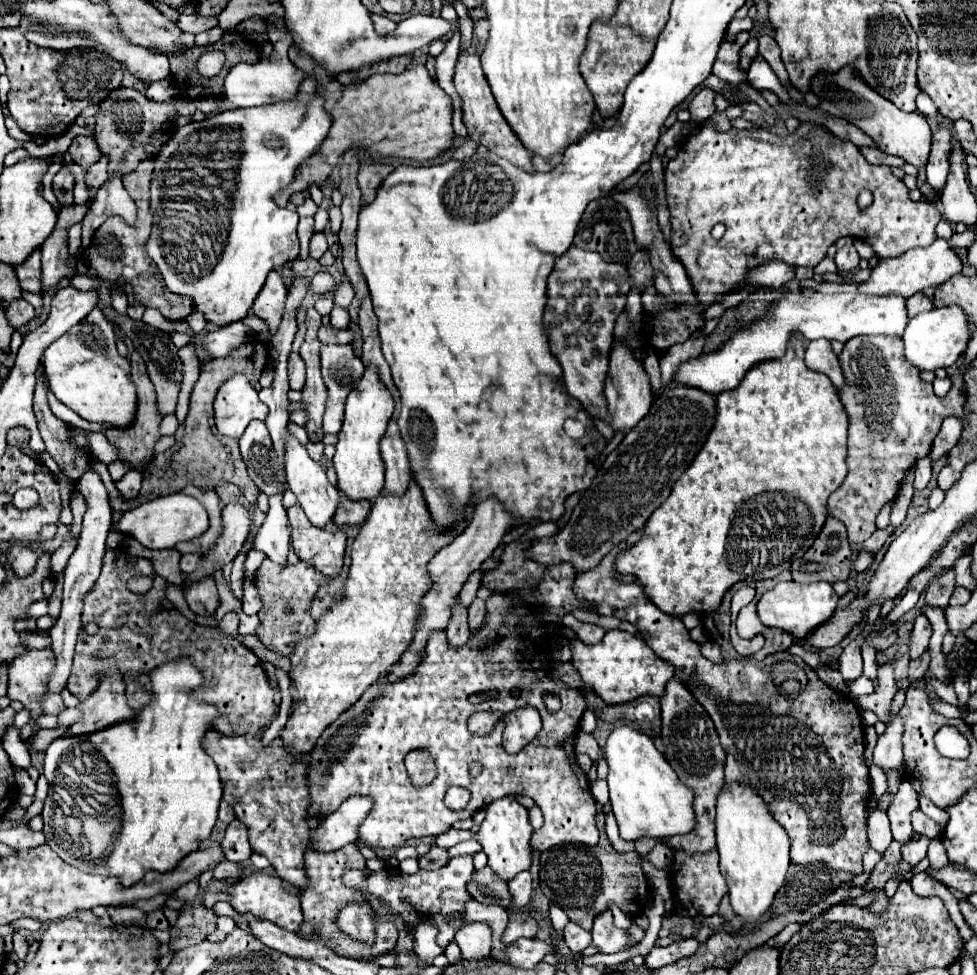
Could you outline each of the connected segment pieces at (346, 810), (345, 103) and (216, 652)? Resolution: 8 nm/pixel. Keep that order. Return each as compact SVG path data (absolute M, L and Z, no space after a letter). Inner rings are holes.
M353 796L345 800L337 812L329 814L315 830L311 830L309 848L315 852L333 852L357 840L357 828L371 810L371 800Z
M415 64L403 74L375 74L359 84L341 84L335 78L321 76L317 68L317 82L321 94L325 96L325 110L331 114L331 130L317 150L297 172L297 180L291 192L305 190L307 184L321 186L337 164L339 156L347 148L361 148L369 156L389 158L397 156L401 160L429 160L449 152L455 144L455 132L451 126L453 100L443 92L443 88L433 80L425 64Z
M107 548L105 556L103 556L103 566L101 566L101 576L97 578L95 586L85 594L85 612L81 614L83 626L89 622L97 622L99 632L89 636L87 632L79 632L77 638L77 646L75 646L75 660L73 660L73 670L67 682L67 688L79 698L83 700L85 696L89 696L95 686L97 686L97 674L103 674L105 670L99 670L101 664L97 664L97 660L93 658L107 658L113 660L113 664L119 668L119 672L123 674L125 680L125 696L127 696L127 704L133 710L139 710L141 706L145 706L145 702L149 700L149 678L147 672L159 664L165 664L167 660L175 660L179 656L191 656L193 664L197 664L197 668L201 668L201 672L207 678L205 686L215 686L215 692L205 692L201 694L201 700L215 704L223 718L221 718L221 728L225 730L227 736L235 736L235 734L257 734L261 728L265 728L267 724L271 724L271 720L275 718L275 714L279 712L279 706L275 704L273 698L273 690L267 682L265 670L261 660L237 638L223 634L223 630L219 628L211 628L211 626L199 626L191 620L187 620L181 612L177 610L163 610L161 612L161 590L167 590L167 580L161 578L155 570L153 570L153 562L147 558L135 558L131 556L125 548ZM133 576L149 576L153 578L153 588L147 594L135 594L127 588L127 580Z

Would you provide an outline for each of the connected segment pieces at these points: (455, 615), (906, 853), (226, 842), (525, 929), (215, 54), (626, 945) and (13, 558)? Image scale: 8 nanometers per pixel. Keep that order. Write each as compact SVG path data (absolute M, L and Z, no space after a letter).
M459 596L453 604L453 612L451 612L451 620L447 626L447 640L453 646L461 646L465 644L469 638L469 626L467 626L467 608L461 604Z
M921 836L917 842L909 842L901 848L901 854L903 854L903 860L915 868L925 856L927 856L927 844L929 844L929 838L927 836Z
M237 818L227 826L225 838L221 842L227 860L231 860L231 862L245 862L251 856L251 846L249 846L247 834L249 834L249 830Z
M511 912L509 924L501 936L503 944L511 944L517 938L535 938L539 926L537 920L529 912Z
M206 51L199 59L197 64L198 72L203 77L217 75L223 67L225 55L221 51Z
M609 910L595 918L591 934L593 934L593 944L597 946L597 950L601 954L615 954L615 952L631 950L631 948L637 946L637 942L631 942L629 934L625 930L619 930L613 924Z
M11 548L7 558L9 558L9 562L11 562L17 576L27 576L29 572L33 572L35 562L37 562L37 554L33 550L29 550L29 548L25 548L25 550Z

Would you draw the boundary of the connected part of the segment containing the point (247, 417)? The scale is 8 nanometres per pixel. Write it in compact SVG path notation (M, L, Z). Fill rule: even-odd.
M235 374L223 382L215 398L215 426L223 436L241 438L251 420L265 416L267 408L245 376Z

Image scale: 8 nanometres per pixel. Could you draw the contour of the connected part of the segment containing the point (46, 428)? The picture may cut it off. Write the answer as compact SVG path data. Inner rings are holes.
M41 364L37 368L33 408L35 408L37 426L39 426L47 452L53 456L53 460L71 480L79 480L89 470L89 460L87 460L87 454L81 452L75 446L73 438L69 436L69 426L51 412L49 402L47 402L47 384L45 384Z

